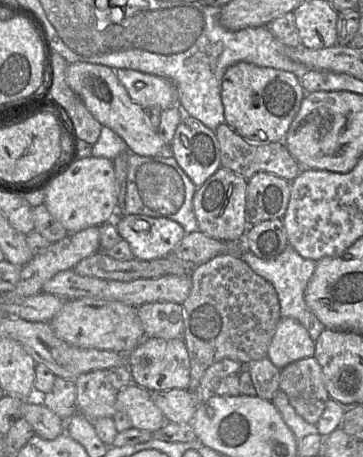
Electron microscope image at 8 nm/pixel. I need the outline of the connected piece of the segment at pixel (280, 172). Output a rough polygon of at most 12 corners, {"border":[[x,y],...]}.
{"border":[[216,128],[221,166],[246,180],[267,172],[291,182],[302,171],[283,142],[249,142]]}

